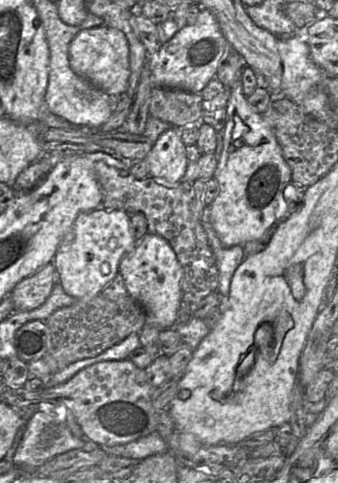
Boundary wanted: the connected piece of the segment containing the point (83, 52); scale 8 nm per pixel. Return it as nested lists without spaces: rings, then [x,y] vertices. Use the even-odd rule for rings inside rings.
[[[108,26],[82,30],[71,41],[68,54],[71,69],[98,90],[112,97],[126,92],[131,74],[129,45],[120,30]]]

